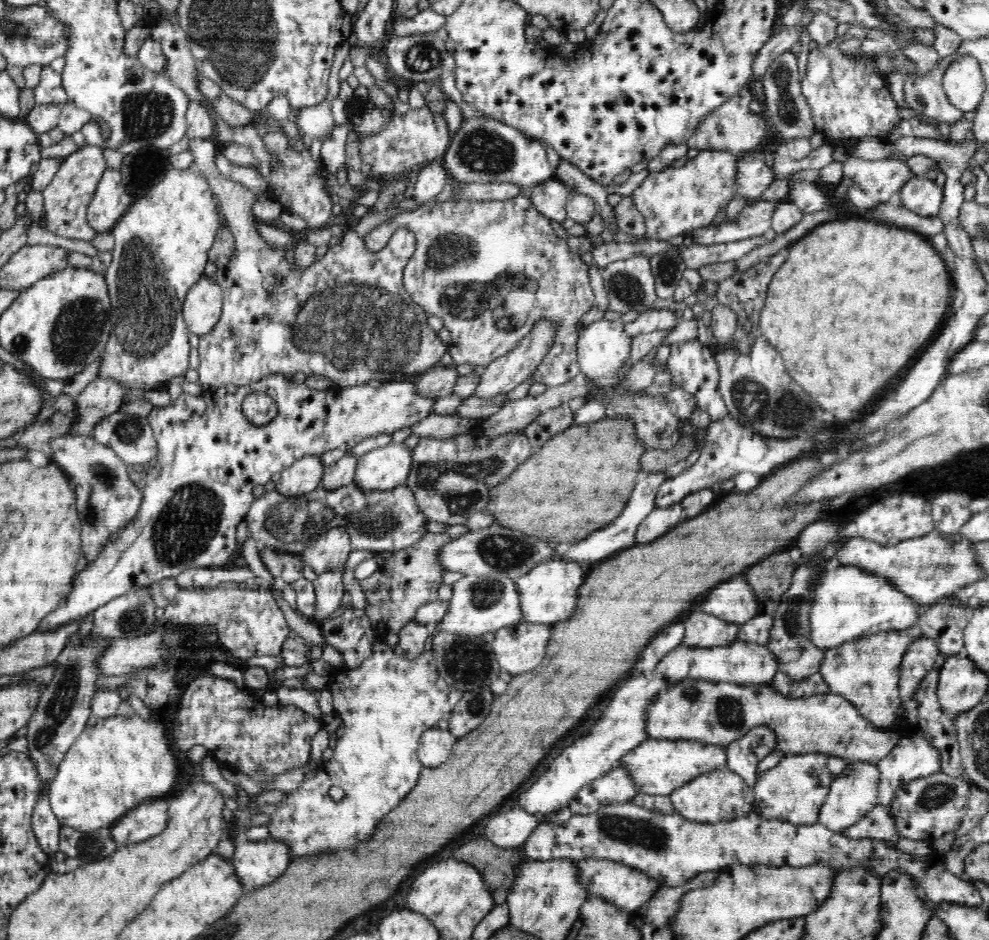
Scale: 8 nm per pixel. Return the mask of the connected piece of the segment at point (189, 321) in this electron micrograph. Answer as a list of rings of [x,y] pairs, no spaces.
[[[203,275],[185,296],[183,319],[189,332],[199,337],[208,334],[219,321],[223,305],[223,292],[213,276]]]

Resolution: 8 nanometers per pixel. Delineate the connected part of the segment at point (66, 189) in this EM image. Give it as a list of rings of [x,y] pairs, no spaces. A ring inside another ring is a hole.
[[[84,145],[65,157],[51,183],[43,190],[44,226],[62,238],[92,241],[98,233],[88,224],[87,208],[107,169],[103,147]]]

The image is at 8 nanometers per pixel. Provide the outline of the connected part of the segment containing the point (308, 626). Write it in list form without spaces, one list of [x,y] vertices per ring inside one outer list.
[[[271,583],[266,585],[272,593],[272,597],[276,600],[276,605],[284,614],[284,619],[286,619],[289,629],[294,630],[306,642],[308,641],[311,646],[324,646],[325,642],[321,634],[321,626],[314,624],[314,622],[300,615],[297,611],[295,612],[283,598],[281,589]]]

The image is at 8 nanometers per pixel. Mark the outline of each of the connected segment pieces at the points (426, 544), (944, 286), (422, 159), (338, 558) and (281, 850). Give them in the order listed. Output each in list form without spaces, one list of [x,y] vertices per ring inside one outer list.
[[[426,533],[416,544],[394,551],[371,577],[359,580],[360,588],[368,600],[365,613],[376,637],[384,639],[387,634],[399,634],[399,630],[413,620],[416,609],[438,601],[438,588],[443,583],[444,567],[438,563],[438,549],[453,536],[446,533]]]
[[[841,217],[838,220],[822,223],[812,229],[803,238],[789,245],[789,256],[784,264],[774,273],[768,286],[766,300],[759,318],[759,330],[762,336],[780,352],[788,374],[800,384],[816,404],[824,410],[834,410],[836,418],[848,420],[864,412],[864,406],[874,394],[878,394],[894,376],[898,376],[914,360],[918,346],[922,348],[930,336],[942,326],[948,302],[950,302],[950,279],[952,275],[947,268],[944,254],[932,247],[930,240],[909,229],[897,228],[895,225],[871,219]]]
[[[425,106],[421,109],[408,109],[402,116],[392,113],[379,133],[358,139],[358,152],[361,162],[370,164],[373,179],[384,180],[408,174],[414,166],[425,166],[441,159],[449,144],[450,132],[443,113],[433,113]]]
[[[336,526],[309,543],[299,556],[318,576],[344,567],[350,552],[351,540],[347,530]]]
[[[238,809],[237,817],[238,840],[235,853],[230,860],[244,890],[261,888],[274,882],[292,862],[288,845],[271,840],[249,841],[245,831],[250,827],[248,810]]]

